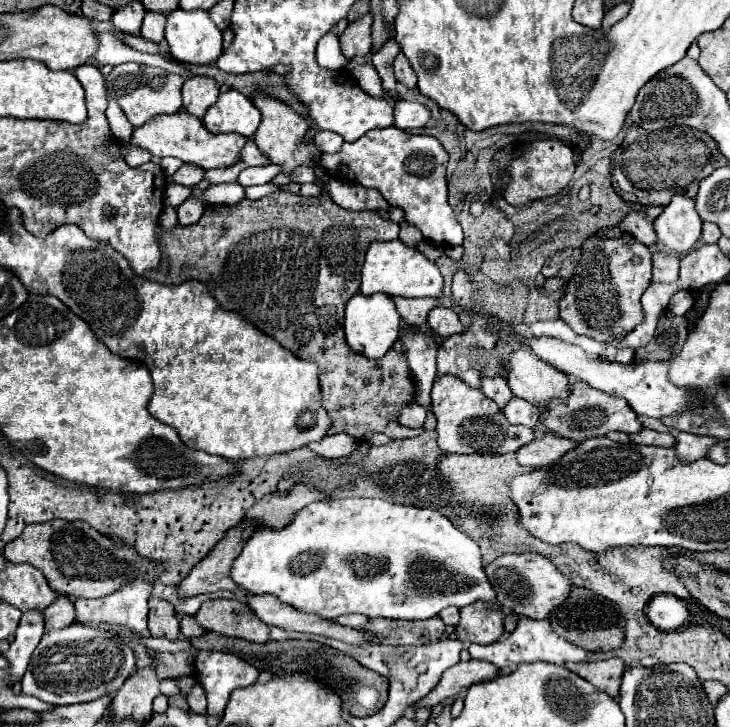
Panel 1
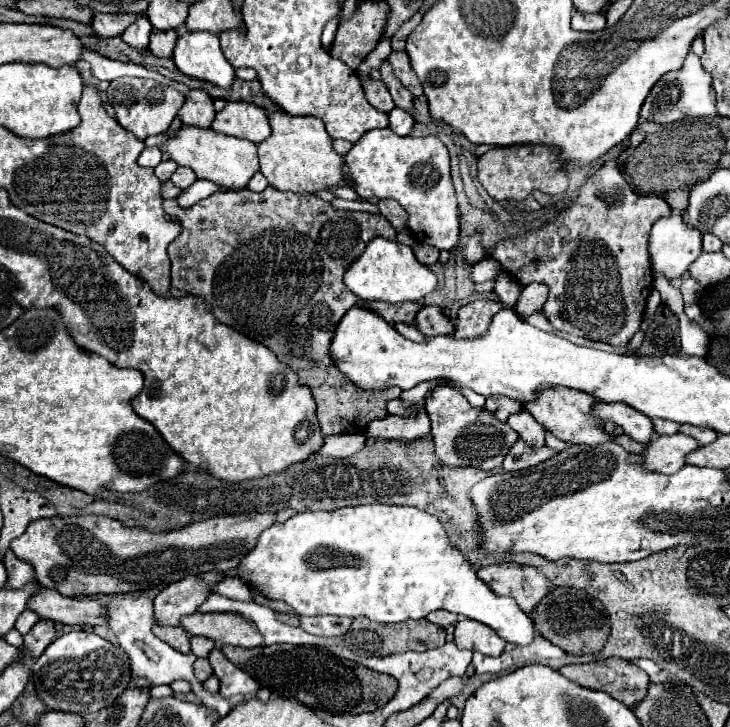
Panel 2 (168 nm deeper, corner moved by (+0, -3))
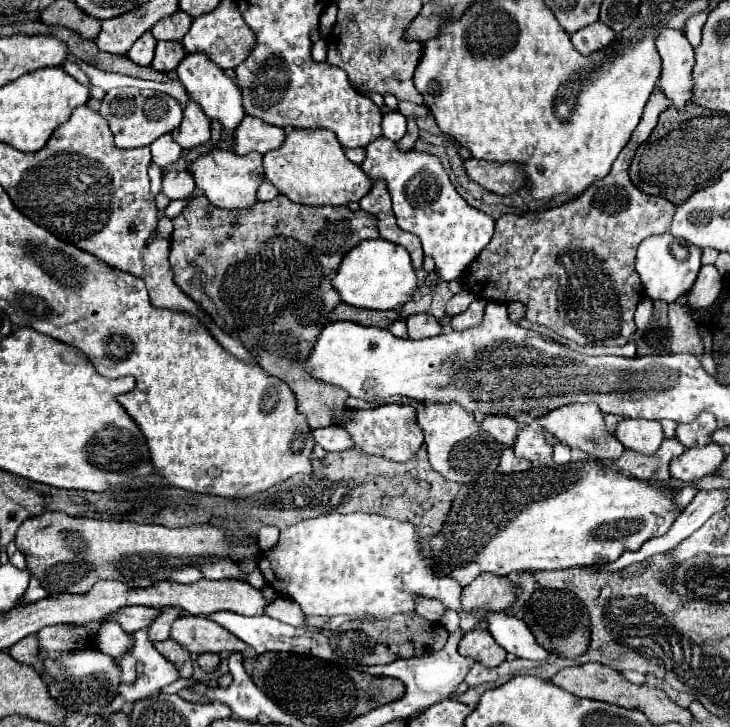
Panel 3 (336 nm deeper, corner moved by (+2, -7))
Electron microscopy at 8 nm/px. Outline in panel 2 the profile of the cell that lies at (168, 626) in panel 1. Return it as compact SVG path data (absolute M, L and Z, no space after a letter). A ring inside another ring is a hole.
M158 622L154 624L154 628L152 628L152 632L160 638L160 640L164 640L166 644L170 644L174 650L178 650L178 652L184 652L184 654L188 654L190 652L190 640L188 640L188 634L184 632L184 628L182 626L160 626Z

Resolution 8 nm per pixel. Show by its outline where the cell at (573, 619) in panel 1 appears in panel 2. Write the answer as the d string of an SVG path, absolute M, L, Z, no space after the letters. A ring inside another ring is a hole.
M566 586L554 588L542 600L542 604L536 606L536 610L530 614L530 618L534 620L540 634L546 636L546 640L560 646L568 654L598 654L604 648L604 644L608 642L610 620L608 620L606 608L602 606L600 600L592 598L584 590L566 588Z

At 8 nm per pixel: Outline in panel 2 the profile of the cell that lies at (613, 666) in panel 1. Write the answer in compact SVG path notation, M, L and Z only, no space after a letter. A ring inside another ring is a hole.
M606 658L590 664L570 664L562 666L558 672L584 688L610 694L628 708L646 696L646 688L650 684L646 672L622 658Z

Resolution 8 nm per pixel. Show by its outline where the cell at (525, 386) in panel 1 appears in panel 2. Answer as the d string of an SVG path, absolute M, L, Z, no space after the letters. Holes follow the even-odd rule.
M540 386L540 390L536 390L536 398L530 400L528 404L524 402L524 408L546 428L550 430L556 438L564 440L564 442L572 442L572 444L590 444L596 446L604 440L614 440L618 442L626 452L632 454L642 454L648 444L640 444L628 436L618 436L618 438L610 438L602 428L600 422L592 416L592 404L594 404L594 396L588 396L580 390L572 390L572 388L558 388L558 386Z

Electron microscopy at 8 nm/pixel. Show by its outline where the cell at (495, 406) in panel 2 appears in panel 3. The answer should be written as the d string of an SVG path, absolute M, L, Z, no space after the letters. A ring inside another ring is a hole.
M488 416L484 422L482 422L482 428L502 446L506 448L512 448L514 446L514 440L516 440L516 434L518 434L518 424L510 418L504 418L504 416Z

